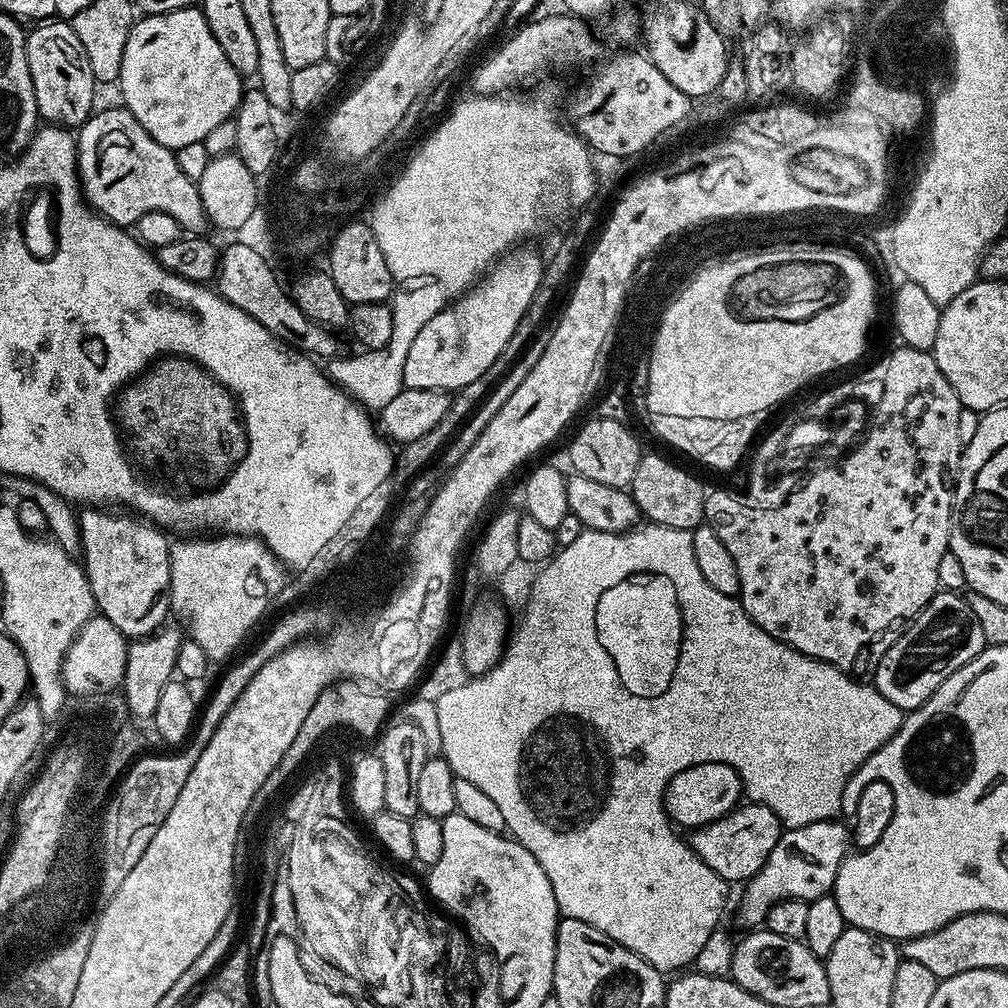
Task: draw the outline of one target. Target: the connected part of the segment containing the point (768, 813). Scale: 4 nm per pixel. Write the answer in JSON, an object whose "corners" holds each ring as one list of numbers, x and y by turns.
{"corners":[[741,803,722,818,695,829,690,836,690,847,696,851,696,856,710,866,725,882,740,880,747,882,770,858,770,850,778,846,778,838,782,831,782,817,774,814,771,803,747,804]]}

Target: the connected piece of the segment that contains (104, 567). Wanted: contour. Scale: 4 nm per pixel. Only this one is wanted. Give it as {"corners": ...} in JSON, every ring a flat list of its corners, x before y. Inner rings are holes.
{"corners":[[88,506,78,519,82,567,99,615,109,619,125,638,143,638,161,631,163,620,170,616,169,537,155,524,124,510]]}

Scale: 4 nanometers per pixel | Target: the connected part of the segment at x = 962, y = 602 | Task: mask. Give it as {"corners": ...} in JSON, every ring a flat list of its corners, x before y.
{"corners":[[941,590,911,620,908,627,890,646,890,650,882,654,882,662,878,662,874,673,874,687,880,691,882,698,890,698,890,702,894,702,894,706,898,706,901,710,921,708,934,694,934,690,938,690,938,686,942,686,942,682,950,678,950,674,962,670,962,666,970,663,978,653,984,651,985,647,982,626,978,626,978,618,974,618,974,610,970,610,967,599,956,592]]}

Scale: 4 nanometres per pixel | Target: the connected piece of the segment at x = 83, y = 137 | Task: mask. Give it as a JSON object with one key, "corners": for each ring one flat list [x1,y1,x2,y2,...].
{"corners":[[123,106,117,108,104,108,93,111,92,115,80,125,76,136,76,166,80,173,80,187,88,207,93,212,100,213,105,220,121,226,134,226,142,214,151,212,165,212,178,222,178,226,188,234,204,234,210,228,210,221,206,210,202,206,200,189,197,181,186,178,182,166,178,166,176,153,171,148,162,146,130,114]]}

